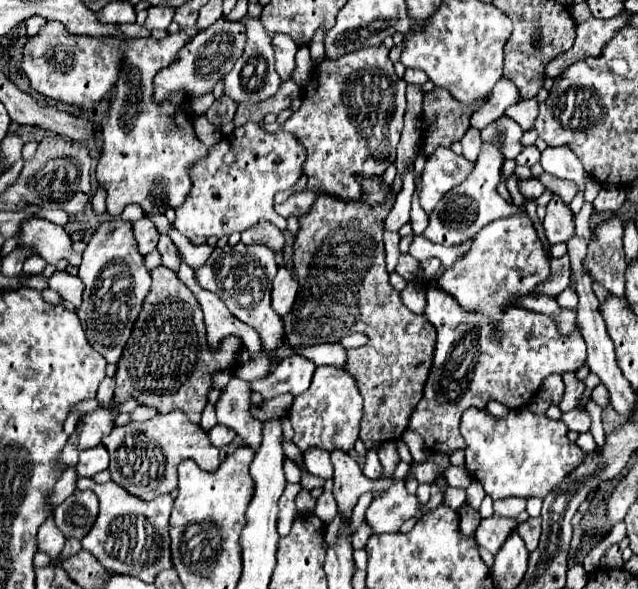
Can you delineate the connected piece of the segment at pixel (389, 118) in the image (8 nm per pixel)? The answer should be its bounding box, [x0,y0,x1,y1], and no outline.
[267,44,407,218]

